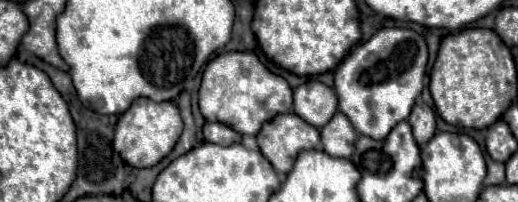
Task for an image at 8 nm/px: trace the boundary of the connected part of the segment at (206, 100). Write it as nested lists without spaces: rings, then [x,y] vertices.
[[[229,51],[209,61],[199,87],[199,109],[205,121],[229,125],[241,135],[257,135],[265,121],[293,109],[291,87],[281,75],[271,73],[253,51]]]

